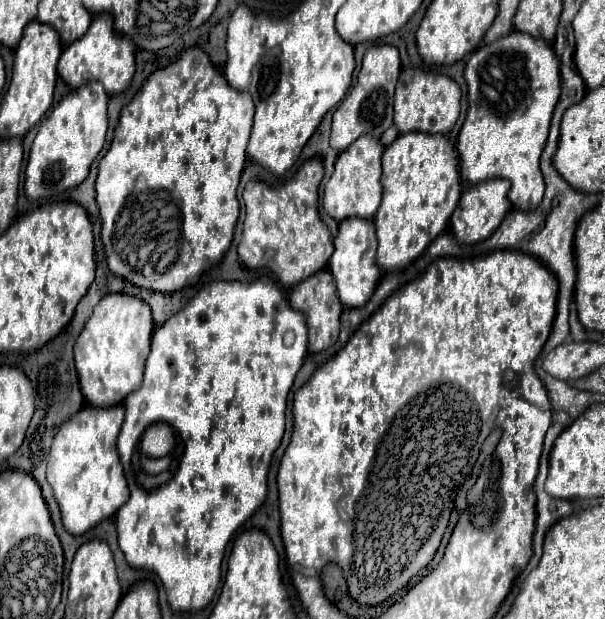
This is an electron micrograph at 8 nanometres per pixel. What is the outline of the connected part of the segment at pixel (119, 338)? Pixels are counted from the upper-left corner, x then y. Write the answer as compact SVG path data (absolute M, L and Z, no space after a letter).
M107 294L99 300L75 342L79 384L91 406L121 404L129 392L139 388L153 328L151 308L143 300L127 294Z

